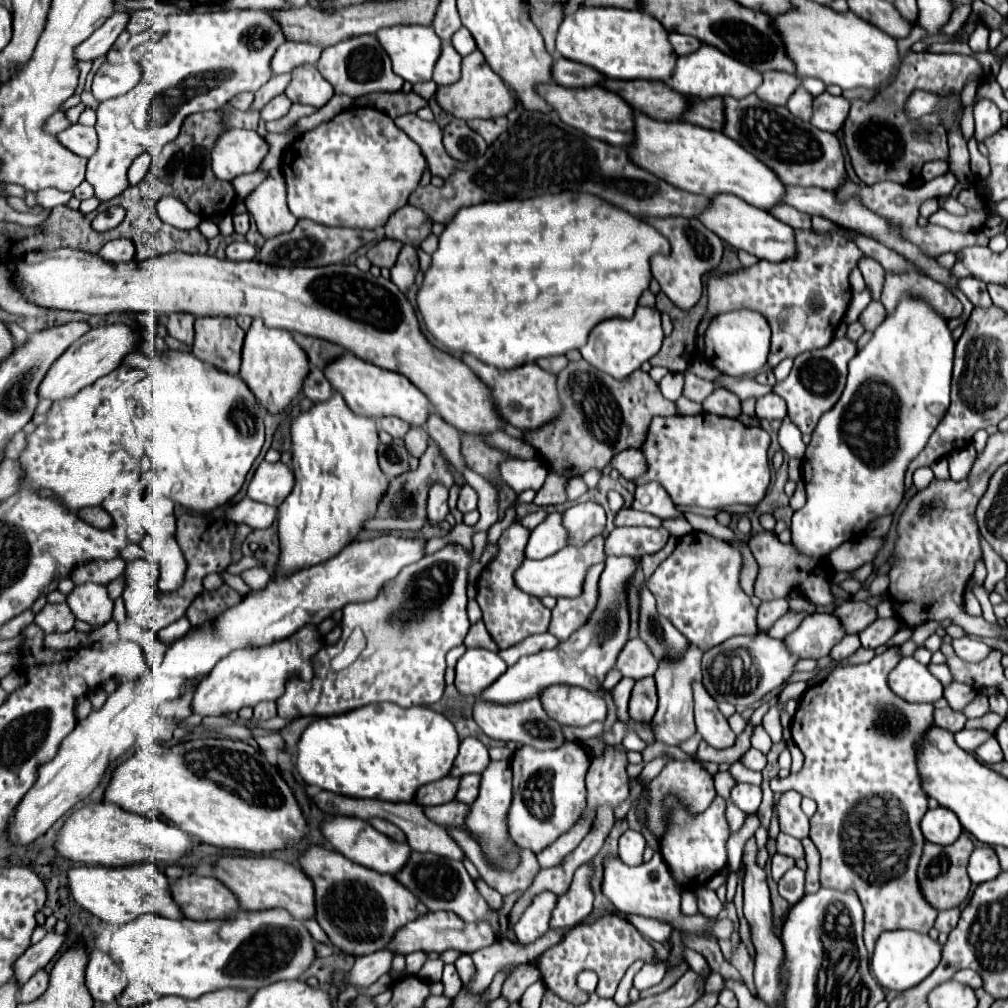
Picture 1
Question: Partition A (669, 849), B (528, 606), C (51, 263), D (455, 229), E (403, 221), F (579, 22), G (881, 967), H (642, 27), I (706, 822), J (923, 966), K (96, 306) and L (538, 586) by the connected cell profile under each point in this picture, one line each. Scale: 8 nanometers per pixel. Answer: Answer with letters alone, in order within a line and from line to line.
A I
B
C K
D
E
F H
G J
L

